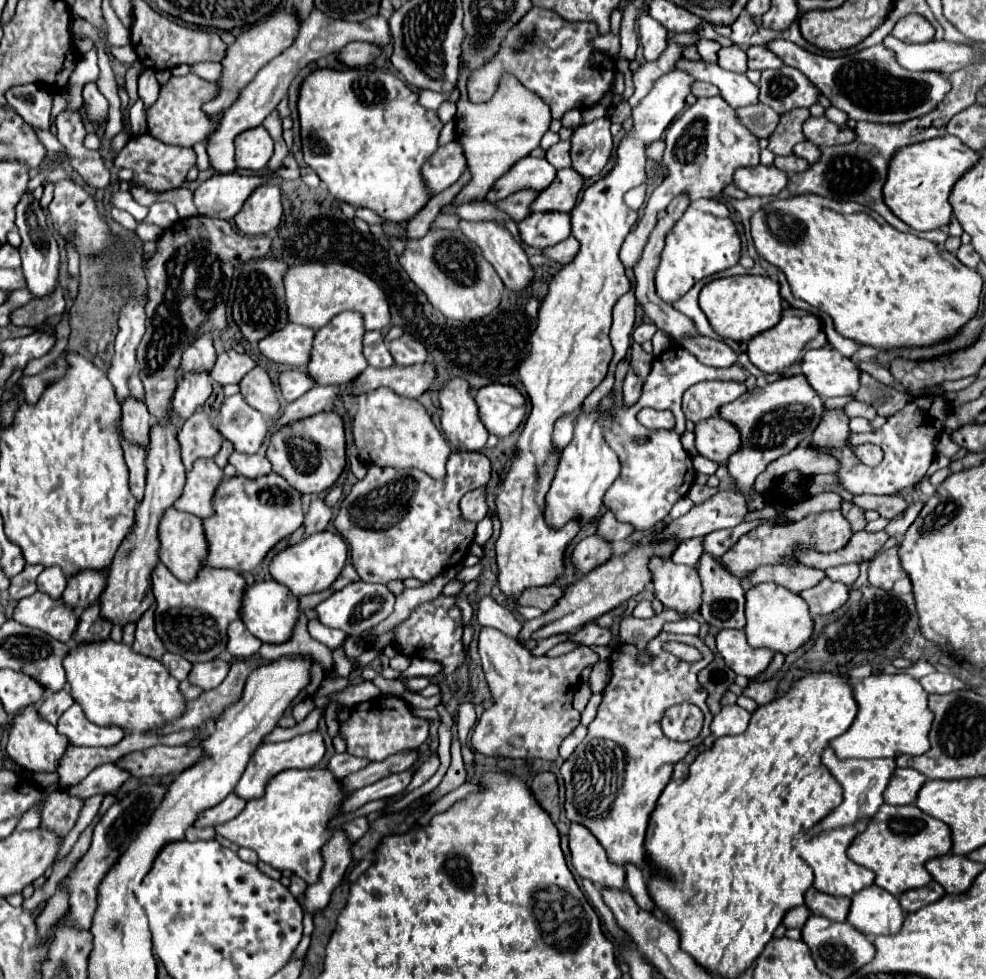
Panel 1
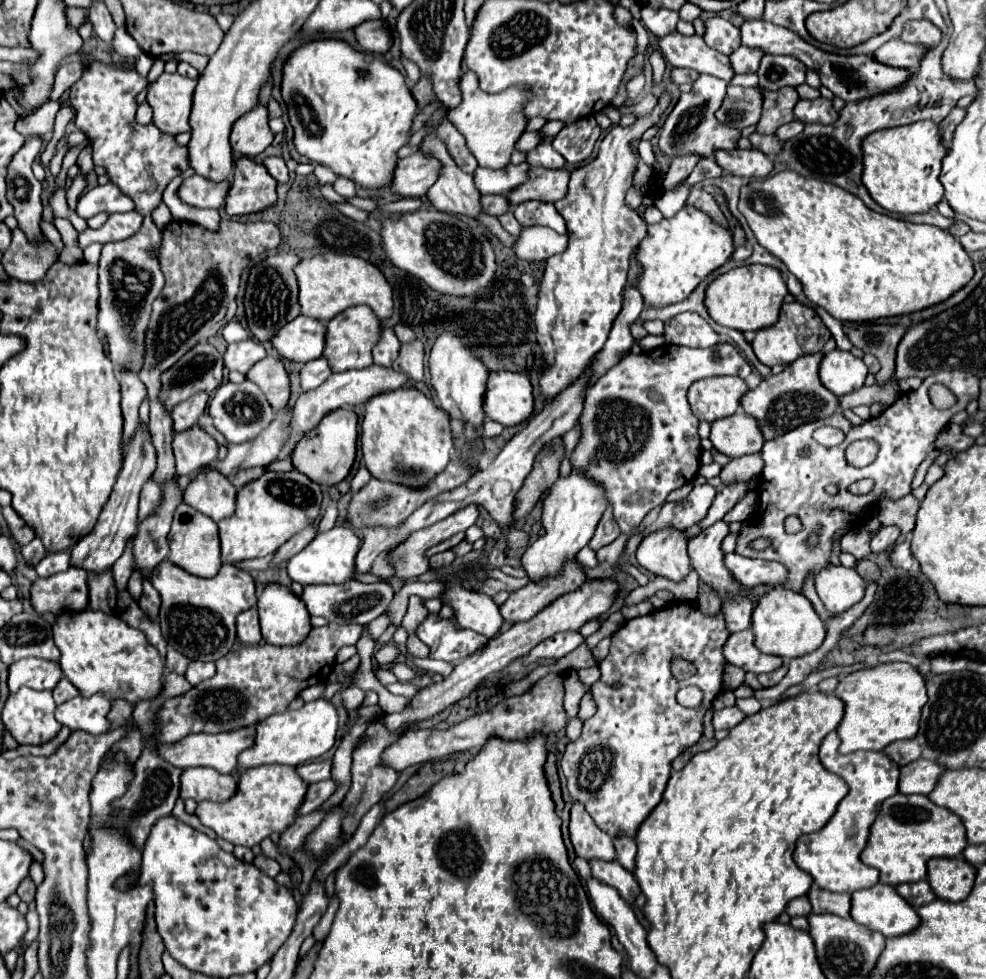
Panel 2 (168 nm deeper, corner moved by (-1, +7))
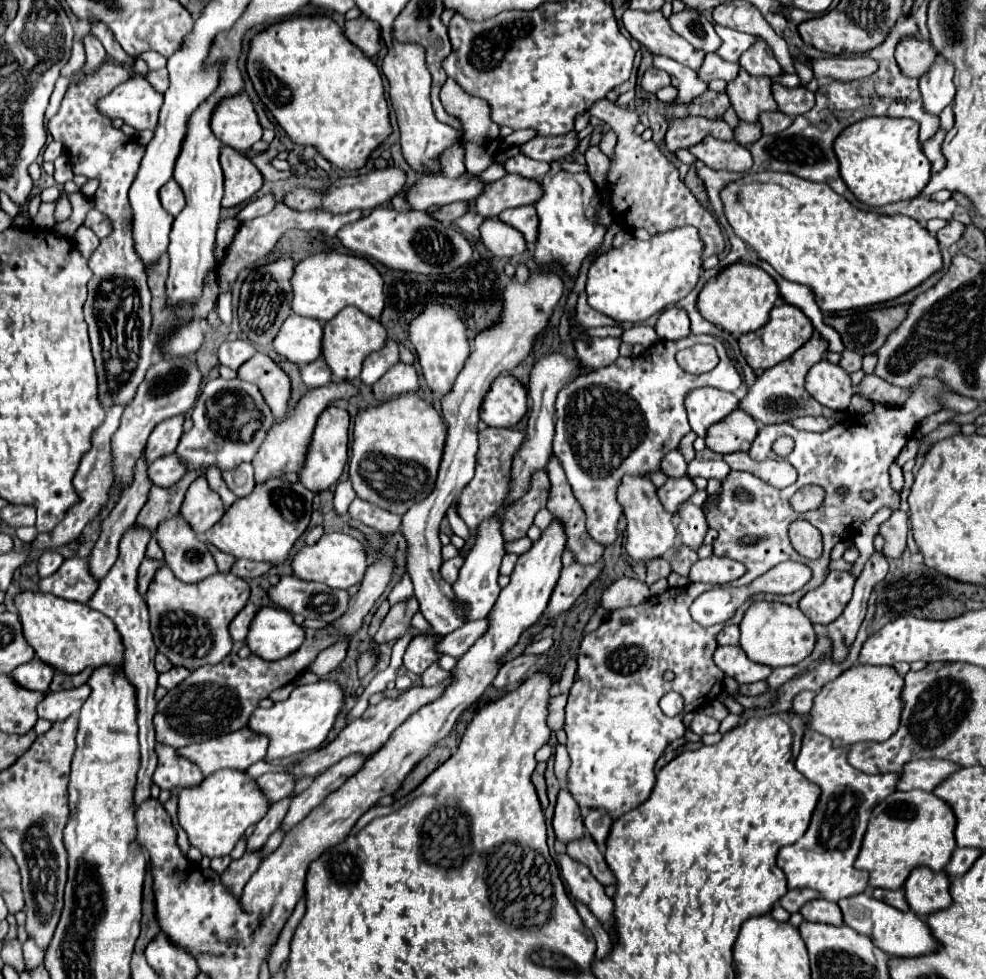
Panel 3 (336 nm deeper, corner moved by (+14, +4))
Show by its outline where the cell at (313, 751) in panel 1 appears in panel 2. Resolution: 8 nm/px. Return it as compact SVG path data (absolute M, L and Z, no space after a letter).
M320 696L312 702L306 702L300 710L286 710L282 714L272 714L266 720L262 720L256 728L258 728L256 744L240 754L238 770L262 764L276 764L280 760L286 760L288 766L300 766L312 758L322 756L334 746L338 732L338 712L328 698Z

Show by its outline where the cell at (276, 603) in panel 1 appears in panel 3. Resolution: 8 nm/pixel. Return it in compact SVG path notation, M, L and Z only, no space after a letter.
M265 605L259 607L255 619L251 621L247 645L255 655L267 661L277 661L293 653L303 639L305 631L293 621L293 615L281 611L279 607Z

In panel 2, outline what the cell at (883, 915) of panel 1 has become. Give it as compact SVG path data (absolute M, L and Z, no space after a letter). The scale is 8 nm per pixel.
M876 884L868 890L854 892L852 894L852 918L870 930L882 932L886 938L904 936L920 926L920 916L916 914L916 910L902 896L898 896L898 892L892 886L886 886L886 884Z

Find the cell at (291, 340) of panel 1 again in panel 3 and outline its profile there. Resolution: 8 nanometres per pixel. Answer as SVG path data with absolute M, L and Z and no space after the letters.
M289 315L273 339L277 355L295 365L305 365L321 357L321 323L315 319Z

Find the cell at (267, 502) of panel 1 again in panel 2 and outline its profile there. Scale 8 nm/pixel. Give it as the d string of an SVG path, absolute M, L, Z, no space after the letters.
M298 470L290 472L266 472L262 478L246 484L236 498L234 516L218 522L222 560L238 562L248 558L260 558L276 552L286 540L302 532L308 524L314 524L320 516L322 488Z

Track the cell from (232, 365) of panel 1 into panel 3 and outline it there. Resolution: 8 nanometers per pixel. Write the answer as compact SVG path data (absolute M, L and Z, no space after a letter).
M235 339L235 341L221 343L219 351L217 351L217 357L219 357L219 365L225 365L229 369L239 369L255 353L257 351L255 351L255 347L249 341Z

